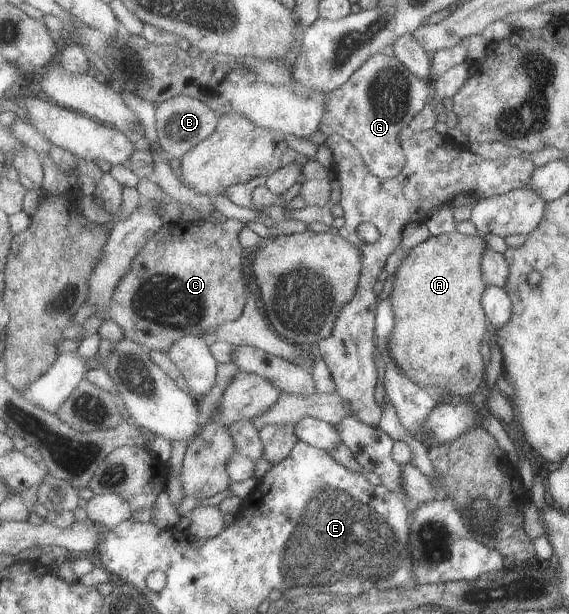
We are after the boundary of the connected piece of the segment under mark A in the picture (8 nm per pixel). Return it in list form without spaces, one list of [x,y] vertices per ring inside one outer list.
[[[461,233],[432,235],[415,246],[404,258],[395,272],[388,292],[396,314],[396,326],[390,338],[390,354],[400,370],[418,386],[430,390],[436,396],[468,396],[483,389],[487,362],[482,356],[482,342],[488,336],[488,321],[482,294],[488,288],[482,272],[482,256],[488,244],[480,234],[471,236]]]

